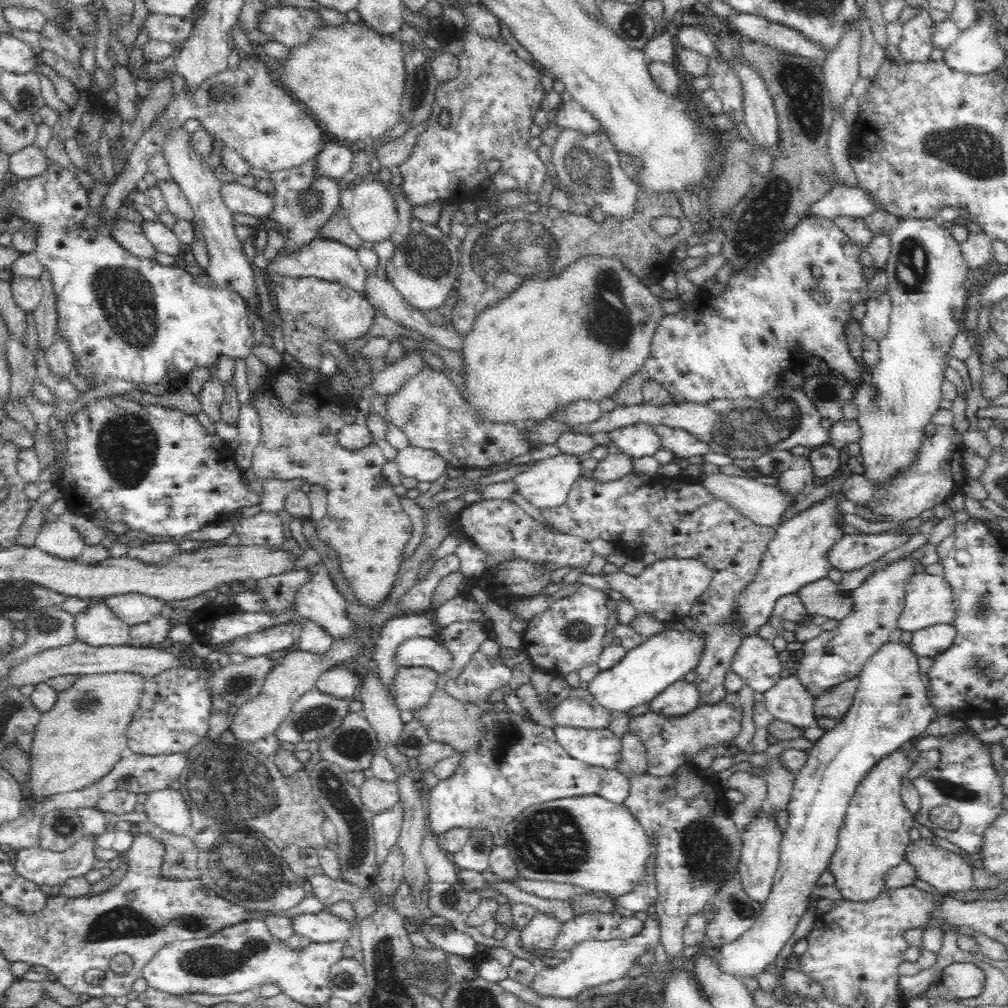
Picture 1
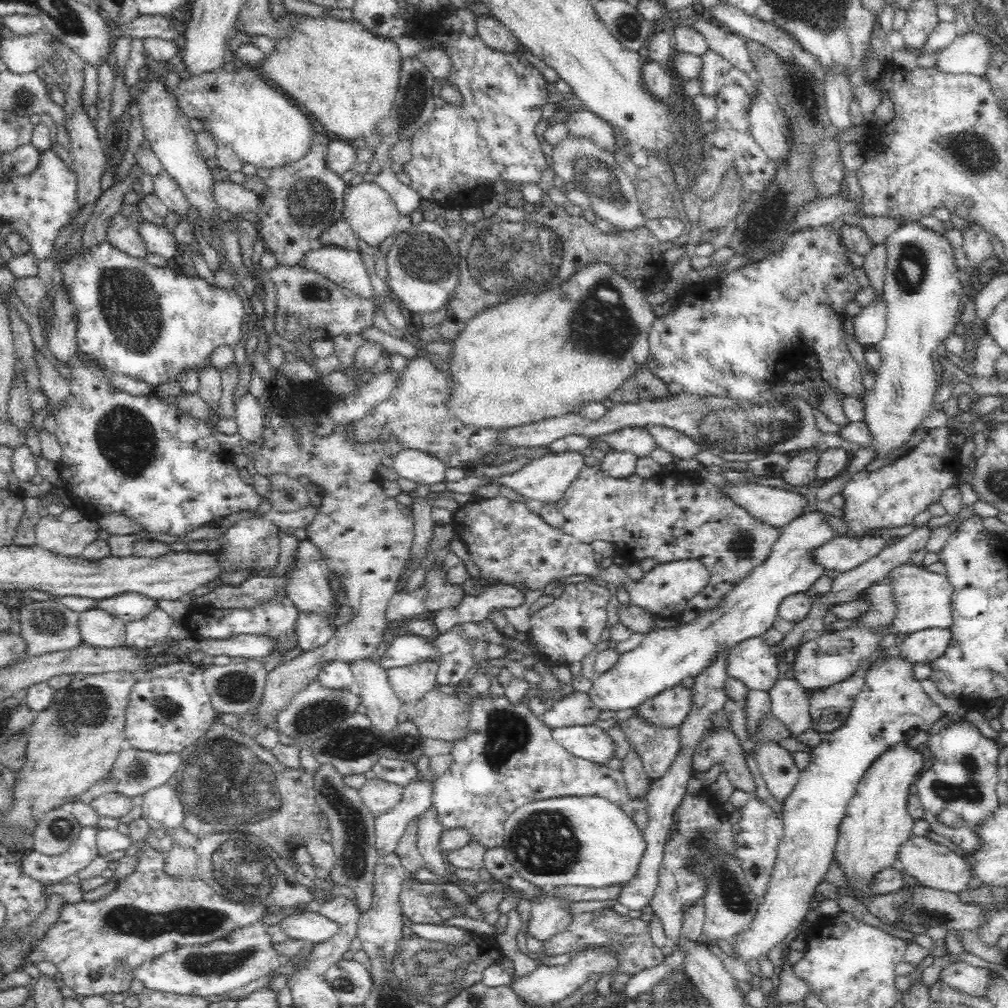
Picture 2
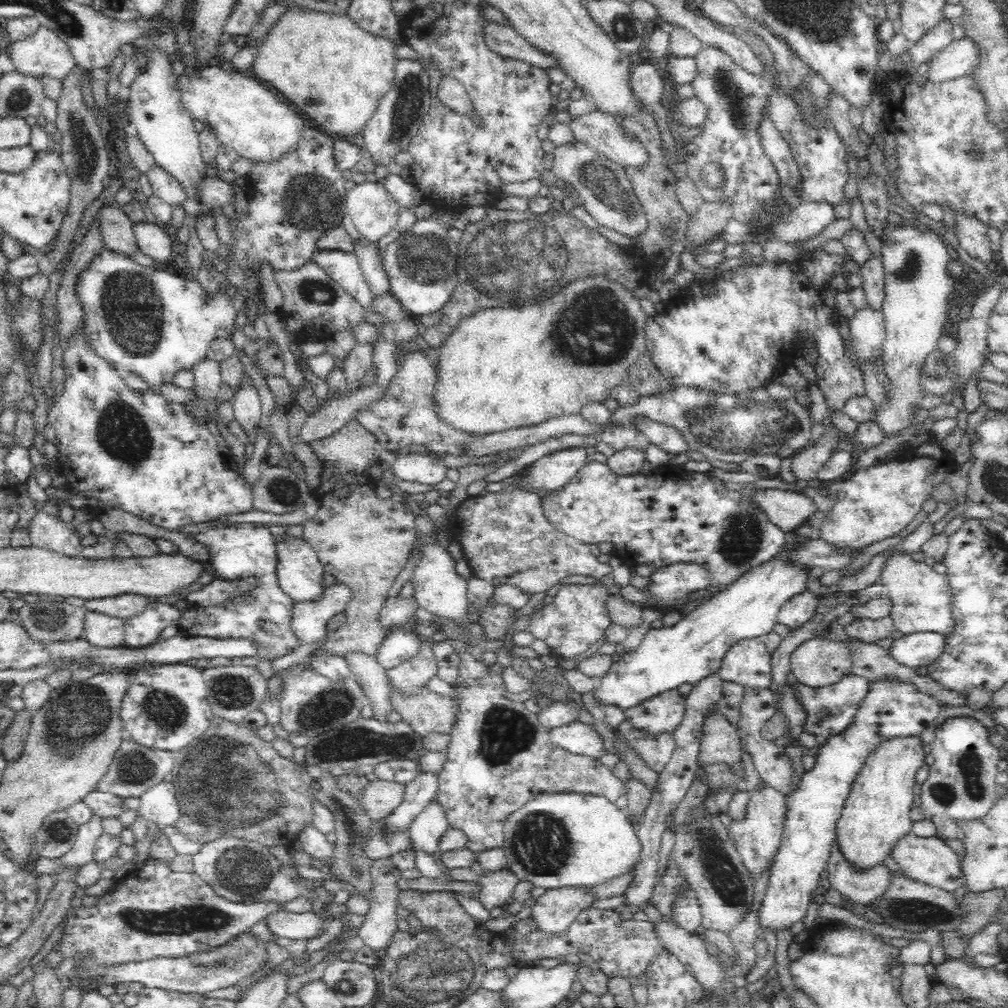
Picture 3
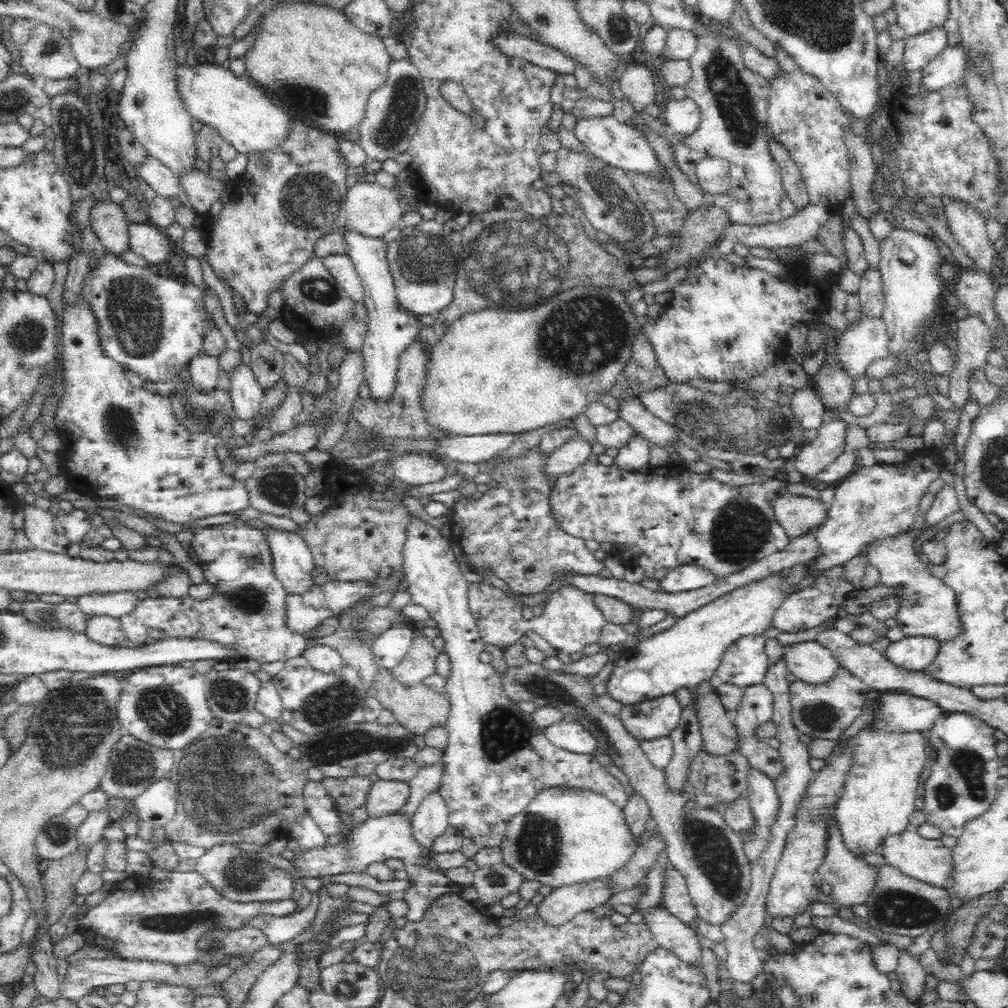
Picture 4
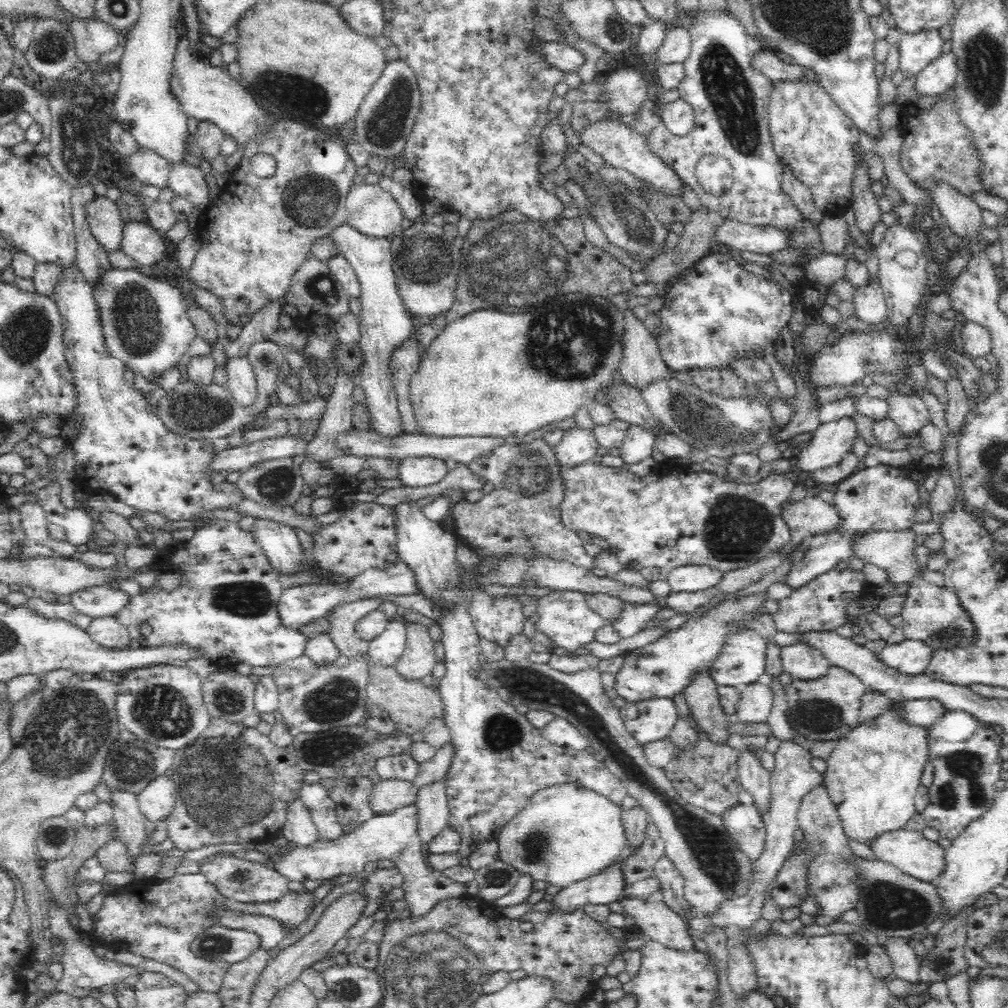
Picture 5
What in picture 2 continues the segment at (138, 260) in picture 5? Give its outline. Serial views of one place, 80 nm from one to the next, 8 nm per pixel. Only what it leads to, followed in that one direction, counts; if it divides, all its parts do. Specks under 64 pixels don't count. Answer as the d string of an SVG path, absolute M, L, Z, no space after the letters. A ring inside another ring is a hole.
M149 221L137 223L137 229L150 254L157 254L167 262L172 261L176 251L176 240L164 225L156 225Z

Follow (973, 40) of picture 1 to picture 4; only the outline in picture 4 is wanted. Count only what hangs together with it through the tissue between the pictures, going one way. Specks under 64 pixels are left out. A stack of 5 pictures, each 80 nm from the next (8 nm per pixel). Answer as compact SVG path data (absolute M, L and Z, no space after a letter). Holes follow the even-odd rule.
M949 44L936 58L933 58L922 70L922 88L936 92L946 86L960 83L965 67L962 49Z

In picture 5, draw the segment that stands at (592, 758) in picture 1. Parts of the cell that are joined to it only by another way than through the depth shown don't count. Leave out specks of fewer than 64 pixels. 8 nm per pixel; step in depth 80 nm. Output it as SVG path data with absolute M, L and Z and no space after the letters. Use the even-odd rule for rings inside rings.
M560 716L552 717L540 731L544 738L561 747L584 750L589 746L588 739L571 722Z

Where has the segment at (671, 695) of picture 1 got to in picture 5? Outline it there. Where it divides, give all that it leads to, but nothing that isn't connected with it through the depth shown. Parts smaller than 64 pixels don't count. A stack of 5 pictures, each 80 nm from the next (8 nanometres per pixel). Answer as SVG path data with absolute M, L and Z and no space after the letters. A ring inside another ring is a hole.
M672 698L627 702L619 709L628 734L641 745L668 737L680 718Z

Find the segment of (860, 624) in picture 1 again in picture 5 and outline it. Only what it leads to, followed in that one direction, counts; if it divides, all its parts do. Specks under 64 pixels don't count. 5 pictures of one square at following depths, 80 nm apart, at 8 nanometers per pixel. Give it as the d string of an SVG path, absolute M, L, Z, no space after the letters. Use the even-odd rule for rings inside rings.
M794 642L779 649L784 672L794 679L815 679L828 670L829 662L824 655L803 642Z

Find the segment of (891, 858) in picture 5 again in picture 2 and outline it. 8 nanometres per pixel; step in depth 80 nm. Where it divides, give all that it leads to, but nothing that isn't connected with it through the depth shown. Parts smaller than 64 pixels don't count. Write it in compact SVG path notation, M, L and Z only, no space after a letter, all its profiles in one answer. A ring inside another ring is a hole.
M912 834L911 838L908 838L900 846L897 853L897 865L903 868L910 876L916 878L920 884L946 892L958 894L963 892L968 889L968 884L972 879L967 860L964 857L924 836Z

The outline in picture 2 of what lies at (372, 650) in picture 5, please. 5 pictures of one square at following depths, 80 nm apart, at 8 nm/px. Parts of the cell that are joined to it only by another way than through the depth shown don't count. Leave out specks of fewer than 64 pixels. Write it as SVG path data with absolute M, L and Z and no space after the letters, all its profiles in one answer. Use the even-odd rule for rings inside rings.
M400 634L395 636L386 646L384 654L380 656L378 663L385 669L405 667L422 659L436 659L430 640L414 634Z

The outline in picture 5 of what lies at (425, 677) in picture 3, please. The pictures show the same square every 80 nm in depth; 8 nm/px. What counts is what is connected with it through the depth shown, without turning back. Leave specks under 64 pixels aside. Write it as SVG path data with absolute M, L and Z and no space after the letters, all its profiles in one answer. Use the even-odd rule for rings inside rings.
M405 620L405 647L395 664L400 675L408 679L422 679L433 671L436 662L436 648L424 622Z

